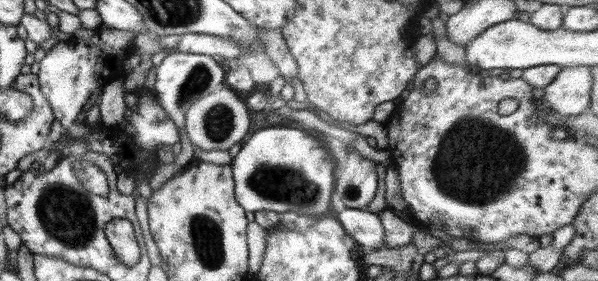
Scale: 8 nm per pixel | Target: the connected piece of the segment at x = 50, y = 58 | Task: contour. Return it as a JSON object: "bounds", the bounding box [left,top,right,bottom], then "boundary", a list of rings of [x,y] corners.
{"bounds":[38,26,136,128],"boundary":[[[101,26],[96,29],[94,35],[88,38],[71,37],[66,42],[58,42],[51,47],[44,58],[38,63],[38,77],[40,91],[52,108],[55,119],[60,121],[62,128],[68,128],[76,117],[80,115],[82,107],[86,105],[88,100],[95,100],[101,93],[102,88],[111,81],[124,80],[124,61],[128,59],[136,49],[134,46],[134,38],[136,33],[133,31],[122,31],[113,28],[102,29]]]}

